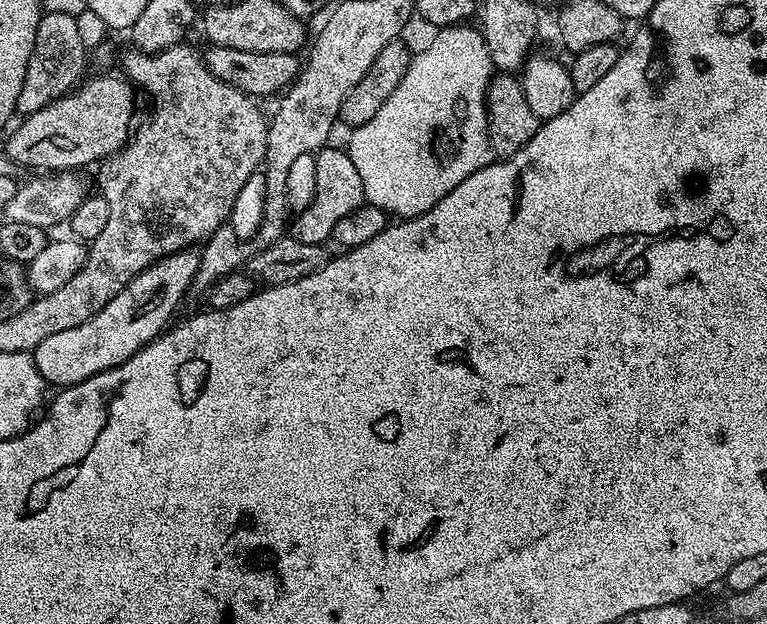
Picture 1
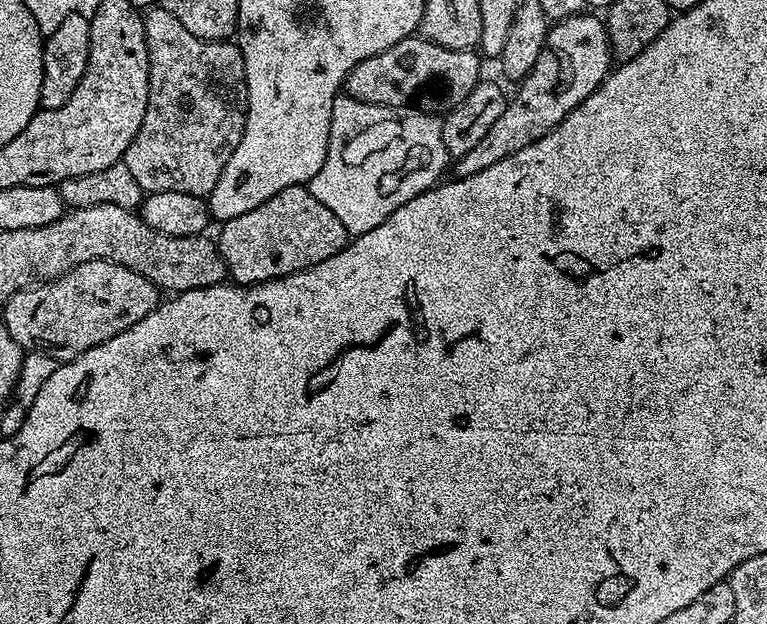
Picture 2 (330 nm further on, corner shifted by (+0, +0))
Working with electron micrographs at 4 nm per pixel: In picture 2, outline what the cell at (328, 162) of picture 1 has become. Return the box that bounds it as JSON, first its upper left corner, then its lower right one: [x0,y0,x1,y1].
[218,184,350,286]

